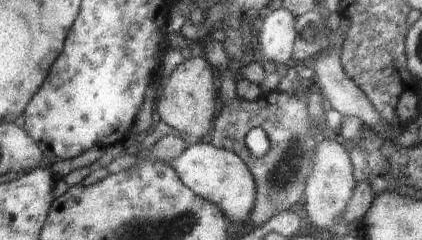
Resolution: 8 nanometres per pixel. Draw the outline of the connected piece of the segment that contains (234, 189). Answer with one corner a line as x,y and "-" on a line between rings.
197,142
187,146
180,157
170,162
178,177
197,196
215,203
229,221
246,223
256,203
256,186
248,166
231,151
218,149
210,143

